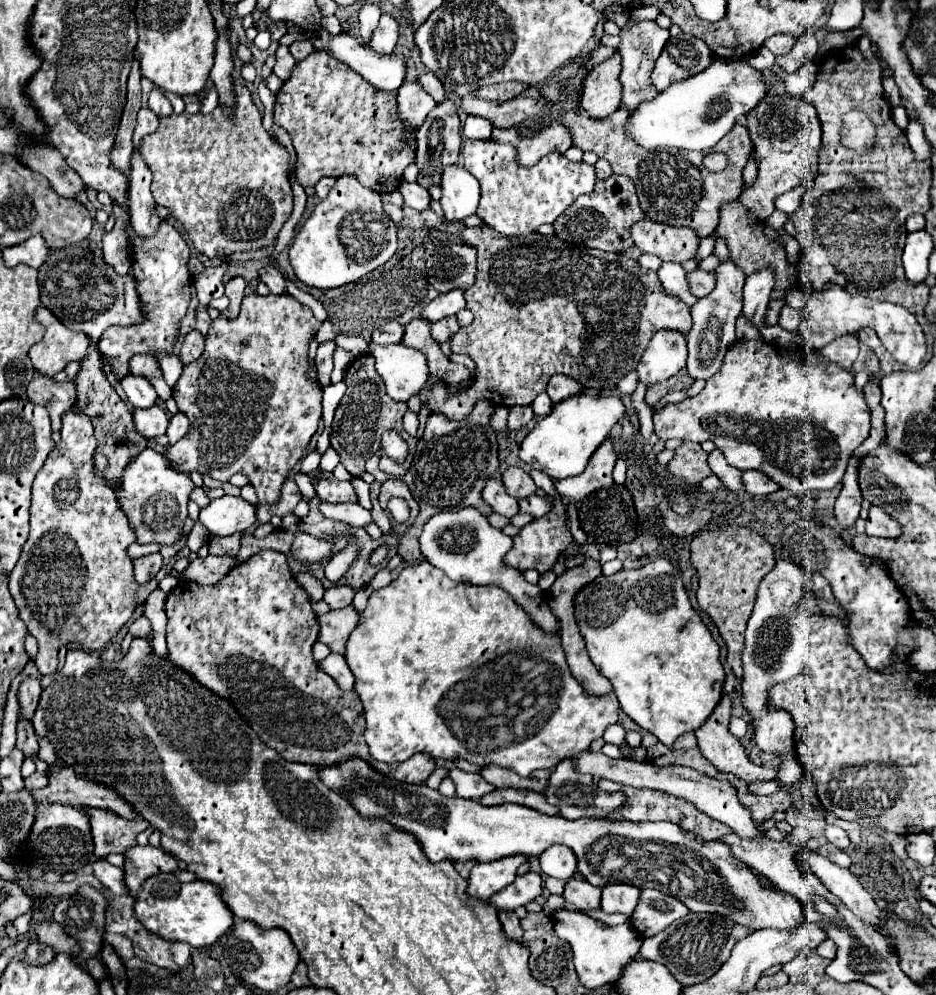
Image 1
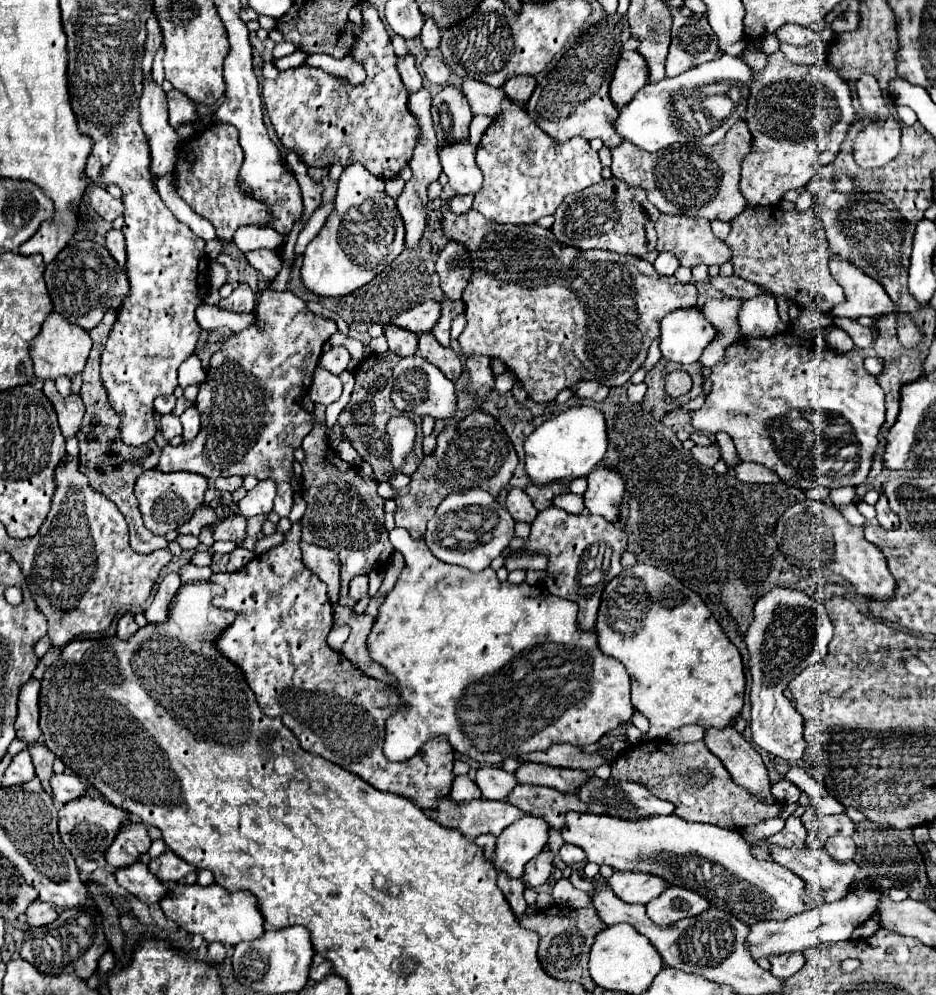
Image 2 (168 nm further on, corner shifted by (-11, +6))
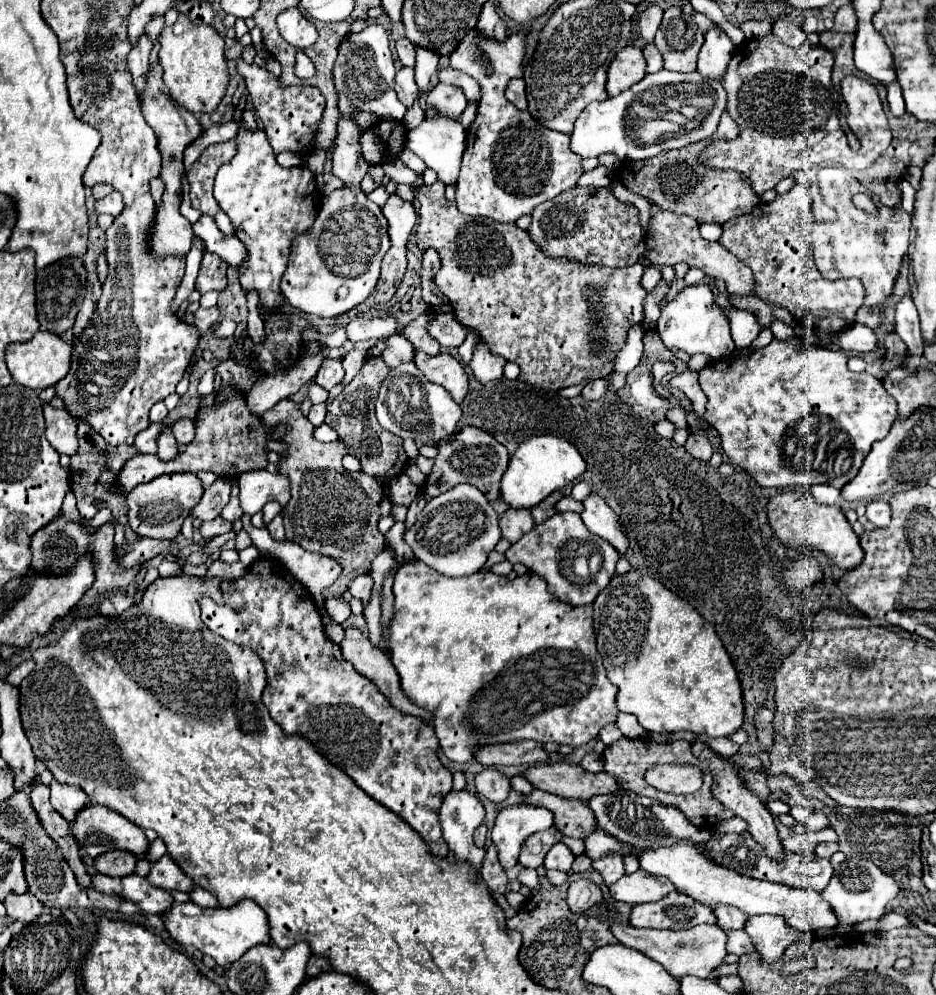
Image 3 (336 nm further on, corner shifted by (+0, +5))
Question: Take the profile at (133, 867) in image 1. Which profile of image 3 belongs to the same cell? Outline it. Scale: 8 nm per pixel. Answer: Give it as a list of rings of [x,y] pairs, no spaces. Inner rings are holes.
[[[164,855],[156,863],[152,863],[152,869],[150,869],[146,879],[152,885],[162,887],[166,891],[178,889],[178,891],[186,891],[188,893],[194,887],[190,877],[176,865],[176,861],[170,855]]]

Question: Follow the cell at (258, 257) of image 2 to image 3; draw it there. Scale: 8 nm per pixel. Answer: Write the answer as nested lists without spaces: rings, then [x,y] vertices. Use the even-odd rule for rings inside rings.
[[[202,215],[196,223],[194,223],[194,235],[198,235],[204,245],[206,251],[216,253],[218,257],[222,257],[222,261],[226,261],[232,267],[240,267],[244,263],[244,259],[248,257],[246,245],[238,239],[238,237],[228,237],[224,235],[212,217]]]

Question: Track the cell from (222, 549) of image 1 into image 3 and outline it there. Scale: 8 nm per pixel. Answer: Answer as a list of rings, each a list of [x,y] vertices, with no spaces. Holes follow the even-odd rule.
[[[216,517],[208,523],[202,523],[200,525],[200,533],[204,539],[210,539],[210,537],[216,537],[216,535],[222,535],[222,533],[228,533],[232,529],[232,523],[222,519],[222,517]]]

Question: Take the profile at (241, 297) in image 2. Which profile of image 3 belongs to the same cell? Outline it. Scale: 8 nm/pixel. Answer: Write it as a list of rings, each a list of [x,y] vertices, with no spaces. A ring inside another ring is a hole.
[[[214,305],[214,307],[210,307],[210,309],[202,309],[202,307],[200,307],[200,309],[194,313],[194,317],[196,317],[194,325],[196,325],[200,331],[206,331],[206,329],[210,329],[214,323],[218,323],[220,307],[218,307],[218,305]]]

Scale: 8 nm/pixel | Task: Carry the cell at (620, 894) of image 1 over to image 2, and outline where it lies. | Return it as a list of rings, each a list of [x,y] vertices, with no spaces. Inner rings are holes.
[[[615,872],[607,884],[611,890],[629,904],[647,904],[667,890],[671,884],[659,876],[641,874],[641,872]]]

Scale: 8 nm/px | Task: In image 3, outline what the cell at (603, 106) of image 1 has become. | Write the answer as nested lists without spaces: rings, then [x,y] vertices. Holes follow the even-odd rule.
[[[626,47],[622,49],[608,69],[608,81],[606,91],[610,97],[616,97],[616,93],[622,93],[628,89],[628,85],[634,85],[646,75],[646,61],[638,47]]]

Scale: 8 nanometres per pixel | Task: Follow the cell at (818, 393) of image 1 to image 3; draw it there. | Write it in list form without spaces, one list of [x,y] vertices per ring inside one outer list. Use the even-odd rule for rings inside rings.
[[[794,337],[794,339],[786,339],[786,341],[772,339],[770,345],[756,349],[750,355],[730,355],[730,357],[724,357],[720,361],[712,361],[708,367],[698,371],[700,389],[708,397],[706,421],[710,421],[710,425],[716,427],[716,431],[722,435],[722,449],[724,449],[726,457],[732,459],[732,463],[738,465],[740,469],[744,469],[750,477],[754,477],[756,483],[762,487],[784,489],[784,487],[796,487],[796,485],[818,485],[818,483],[822,483],[822,485],[832,485],[836,489],[842,489],[860,471],[860,465],[862,465],[864,457],[868,455],[870,445],[888,435],[888,431],[890,431],[890,427],[898,415],[896,401],[892,401],[892,397],[888,397],[882,381],[872,377],[870,373],[852,373],[846,367],[846,361],[848,361],[848,355],[844,351],[820,347],[814,343],[806,343],[800,337]]]

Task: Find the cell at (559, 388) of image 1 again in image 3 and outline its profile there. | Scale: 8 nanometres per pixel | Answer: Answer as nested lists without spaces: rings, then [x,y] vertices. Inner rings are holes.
[[[598,379],[598,381],[592,381],[588,383],[584,389],[582,389],[582,397],[584,399],[600,399],[604,397],[604,393],[608,391],[608,381],[606,379]]]

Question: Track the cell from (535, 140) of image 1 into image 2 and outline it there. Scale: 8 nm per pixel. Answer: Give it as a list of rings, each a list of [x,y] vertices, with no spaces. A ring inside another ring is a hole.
[[[605,16],[595,26],[587,28],[579,40],[561,56],[551,72],[537,84],[531,100],[525,104],[527,112],[533,116],[537,126],[549,136],[565,142],[573,136],[585,140],[601,138],[607,148],[617,148],[621,138],[615,136],[613,120],[619,114],[615,104],[609,100],[609,82],[617,60],[621,56],[621,46],[631,38],[627,16]]]

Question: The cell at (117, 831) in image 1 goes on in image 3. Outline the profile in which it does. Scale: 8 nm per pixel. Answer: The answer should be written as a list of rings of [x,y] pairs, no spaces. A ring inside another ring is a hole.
[[[122,849],[102,853],[100,857],[94,859],[96,871],[110,877],[126,877],[128,873],[134,873],[134,865],[136,865],[136,855]]]

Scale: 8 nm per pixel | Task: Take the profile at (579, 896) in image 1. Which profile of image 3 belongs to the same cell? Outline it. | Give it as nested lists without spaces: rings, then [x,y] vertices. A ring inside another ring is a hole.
[[[610,923],[610,931],[614,933],[614,937],[640,951],[646,953],[650,959],[658,961],[670,975],[674,977],[684,977],[684,975],[696,975],[700,979],[710,977],[710,973],[720,967],[728,955],[726,951],[726,943],[728,943],[728,935],[718,927],[718,925],[696,925],[692,929],[682,929],[682,931],[674,931],[674,929],[638,929],[632,927],[630,923]]]

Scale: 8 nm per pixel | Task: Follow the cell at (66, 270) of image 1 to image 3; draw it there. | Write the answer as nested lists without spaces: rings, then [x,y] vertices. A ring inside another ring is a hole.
[[[66,257],[60,259],[36,273],[36,307],[38,307],[38,321],[40,327],[46,331],[64,335],[74,325],[74,317],[86,297],[86,267],[80,257]]]

